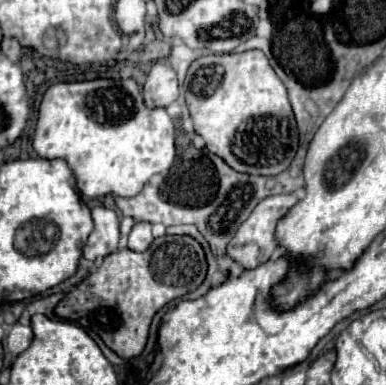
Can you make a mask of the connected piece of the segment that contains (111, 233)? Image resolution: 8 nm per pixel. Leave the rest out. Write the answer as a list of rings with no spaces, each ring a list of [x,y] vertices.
[[[93,208],[93,232],[89,234],[89,240],[83,248],[83,258],[97,260],[117,250],[119,244],[119,218],[109,208]]]

